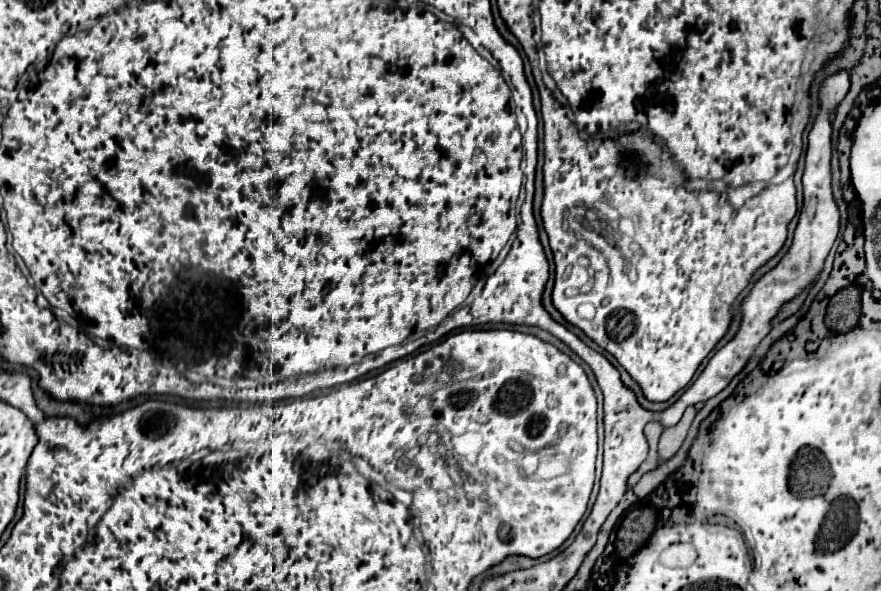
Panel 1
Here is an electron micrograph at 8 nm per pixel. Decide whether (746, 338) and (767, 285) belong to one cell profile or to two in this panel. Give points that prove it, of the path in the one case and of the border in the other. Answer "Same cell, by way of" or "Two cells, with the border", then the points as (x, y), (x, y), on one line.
Same cell, by way of (763, 312)

